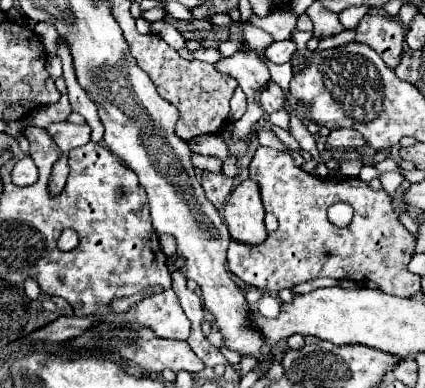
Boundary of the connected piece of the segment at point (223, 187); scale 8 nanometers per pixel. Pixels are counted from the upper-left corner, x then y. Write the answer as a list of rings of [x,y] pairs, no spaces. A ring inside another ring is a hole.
[[[203,172],[201,178],[201,186],[205,190],[205,196],[211,204],[215,204],[215,208],[223,208],[231,188],[233,188],[233,178],[225,178],[221,172],[211,174],[211,172]]]

